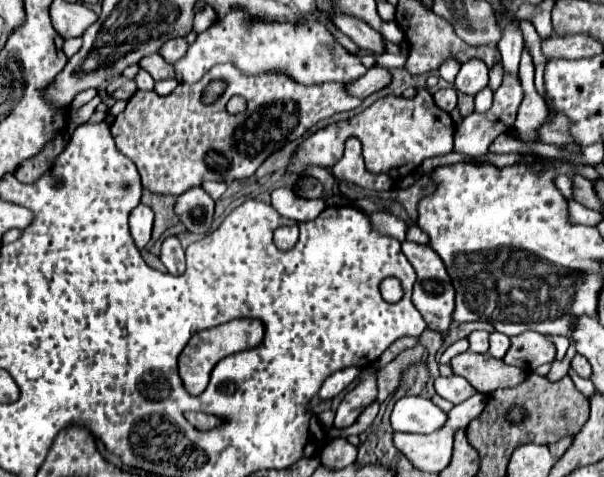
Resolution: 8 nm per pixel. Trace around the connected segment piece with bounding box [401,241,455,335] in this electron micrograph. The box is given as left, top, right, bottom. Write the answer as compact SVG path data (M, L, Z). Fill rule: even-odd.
M403 241L401 249L405 253L405 257L409 259L409 263L413 265L415 273L417 273L417 283L413 287L413 305L417 307L417 311L423 315L427 327L439 335L443 335L449 325L451 325L451 313L455 309L455 291L453 285L449 281L449 275L445 271L443 261L437 257L437 253L433 253L433 249L429 249L429 245L419 245L419 243L409 243Z

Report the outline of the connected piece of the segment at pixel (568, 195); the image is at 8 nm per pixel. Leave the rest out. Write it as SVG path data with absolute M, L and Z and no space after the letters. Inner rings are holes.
M558 175L554 183L566 199L573 199L572 181L569 175Z

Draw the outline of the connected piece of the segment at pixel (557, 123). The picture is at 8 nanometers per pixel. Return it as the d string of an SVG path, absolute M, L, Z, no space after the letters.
M547 115L547 119L537 129L537 139L553 145L573 143L573 137L569 137L569 121L565 121L565 117L561 119L561 117Z

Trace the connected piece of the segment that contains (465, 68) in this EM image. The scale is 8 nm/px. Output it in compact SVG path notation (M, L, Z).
M471 59L461 65L461 71L457 73L455 79L455 89L465 93L465 95L477 95L481 89L489 85L489 75L487 67L483 65L481 59Z

